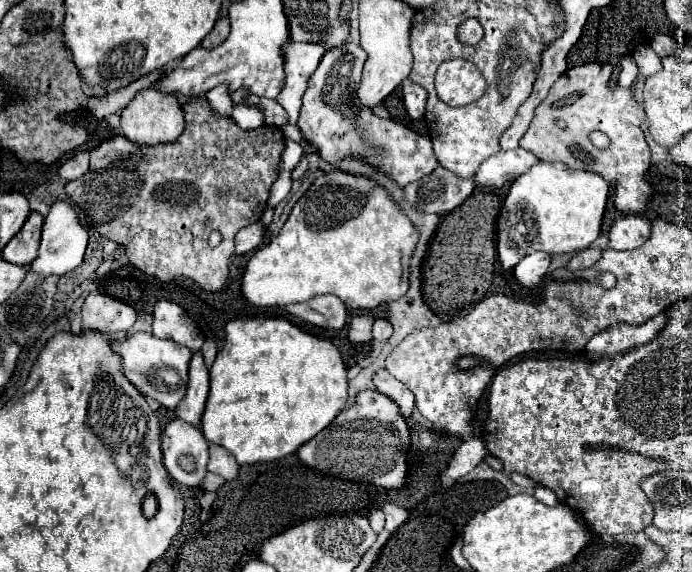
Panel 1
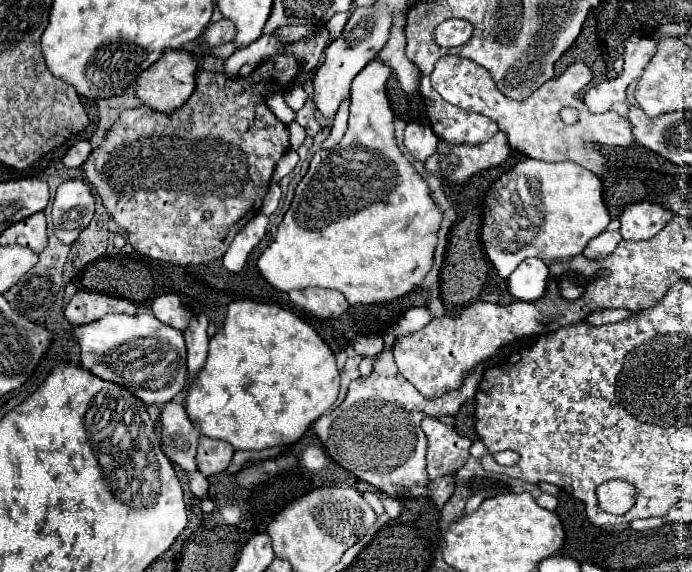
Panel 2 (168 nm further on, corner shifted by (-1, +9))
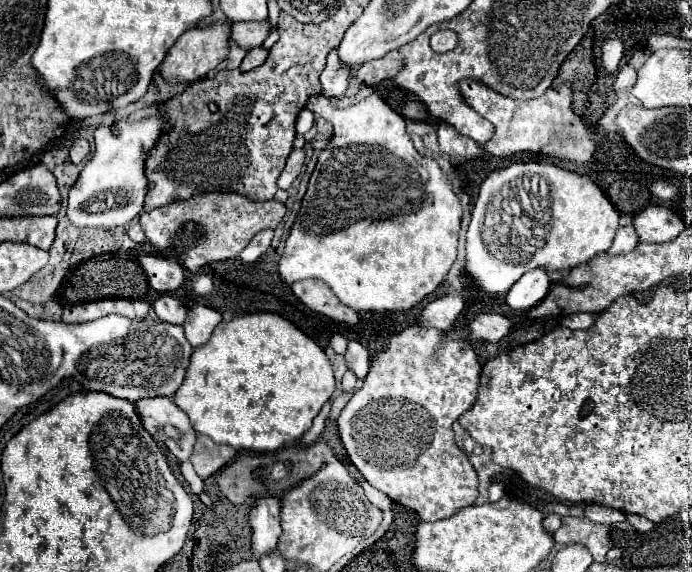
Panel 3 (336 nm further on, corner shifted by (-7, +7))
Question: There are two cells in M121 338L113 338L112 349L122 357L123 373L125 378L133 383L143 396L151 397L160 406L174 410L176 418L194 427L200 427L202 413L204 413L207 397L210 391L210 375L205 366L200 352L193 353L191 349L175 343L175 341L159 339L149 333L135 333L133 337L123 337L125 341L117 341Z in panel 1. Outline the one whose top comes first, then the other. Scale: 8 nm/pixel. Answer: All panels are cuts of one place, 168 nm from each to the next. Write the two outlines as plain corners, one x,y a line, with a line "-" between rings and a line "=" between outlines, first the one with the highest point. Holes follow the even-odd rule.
135,333
133,337
123,337
125,341
113,338
112,349
122,357
125,378
133,383
143,396
151,397
160,406
175,410
186,395
189,381
189,364
193,352
175,341
159,339
149,333
=
200,352
193,353
189,364
186,395
174,410
176,418
194,427
200,427
210,391
210,375

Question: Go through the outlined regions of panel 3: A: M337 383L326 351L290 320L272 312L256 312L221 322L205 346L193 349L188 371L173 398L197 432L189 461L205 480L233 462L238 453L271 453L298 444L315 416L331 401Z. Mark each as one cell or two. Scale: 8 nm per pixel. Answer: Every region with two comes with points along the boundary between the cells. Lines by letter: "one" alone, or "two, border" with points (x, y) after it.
A: two, border (197, 435), (204, 434), (218, 443), (228, 443), (239, 452)

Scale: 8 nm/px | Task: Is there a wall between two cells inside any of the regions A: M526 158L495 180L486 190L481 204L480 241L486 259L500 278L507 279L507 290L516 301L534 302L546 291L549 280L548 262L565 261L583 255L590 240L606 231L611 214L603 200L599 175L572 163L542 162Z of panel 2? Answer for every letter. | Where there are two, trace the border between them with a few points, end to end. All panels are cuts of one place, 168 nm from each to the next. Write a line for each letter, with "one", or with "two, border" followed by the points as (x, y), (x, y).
A: two, border (547, 262), (539, 257), (526, 257), (509, 274), (507, 279)

